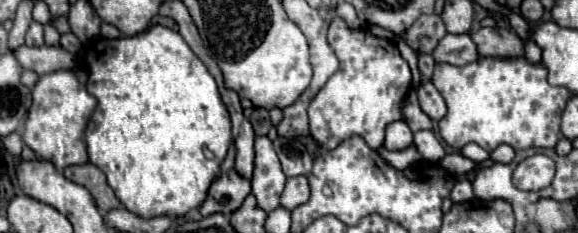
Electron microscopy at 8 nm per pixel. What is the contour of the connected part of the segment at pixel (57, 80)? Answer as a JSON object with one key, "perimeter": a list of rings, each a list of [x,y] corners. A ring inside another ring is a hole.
{"perimeter":[[[57,70],[41,76],[33,88],[33,104],[25,122],[23,142],[39,158],[51,160],[57,170],[65,170],[73,164],[87,164],[83,132],[95,104],[95,96],[87,92],[87,88],[75,78],[71,70]]]}

